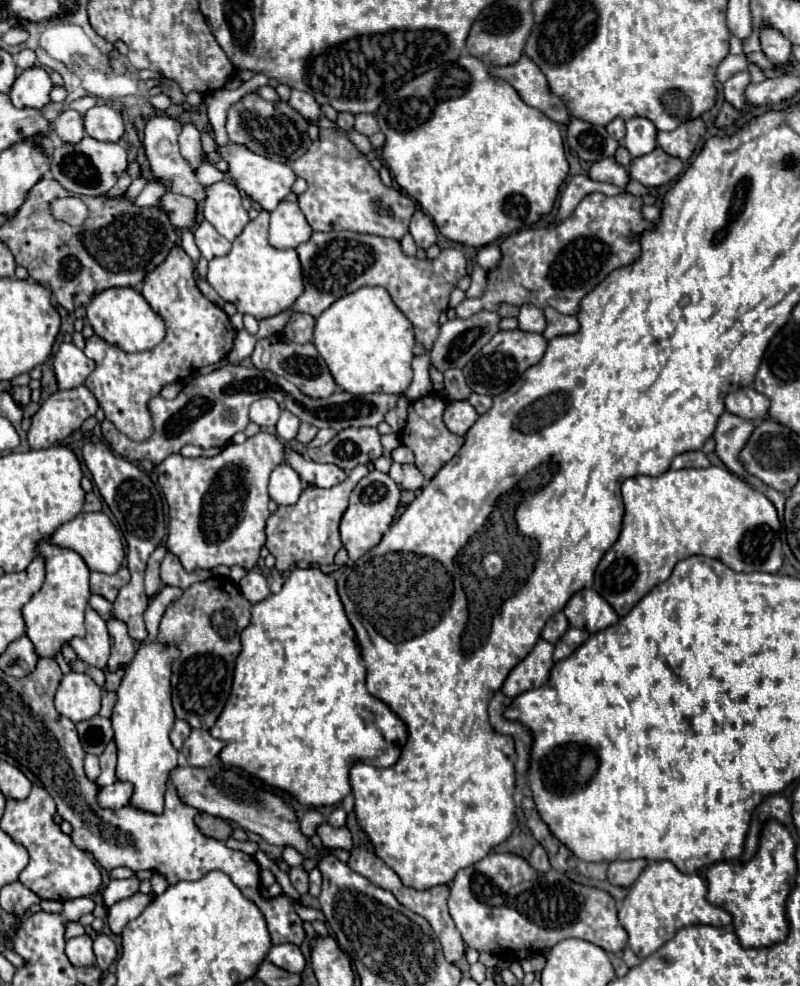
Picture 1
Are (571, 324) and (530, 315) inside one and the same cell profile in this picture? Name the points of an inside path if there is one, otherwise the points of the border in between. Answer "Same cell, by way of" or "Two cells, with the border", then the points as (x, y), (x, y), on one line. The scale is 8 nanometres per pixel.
Two cells, with the border (543, 333), (545, 331), (545, 328), (547, 327), (547, 319), (544, 313), (544, 309)

